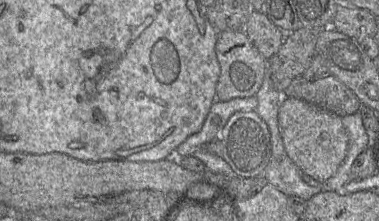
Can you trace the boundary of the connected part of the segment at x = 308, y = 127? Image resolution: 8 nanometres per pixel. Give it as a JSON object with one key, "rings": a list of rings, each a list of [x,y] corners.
{"rings":[[[283,96],[278,110],[278,125],[289,158],[302,173],[325,184],[337,172],[347,154],[349,137],[342,118],[304,100]]]}

